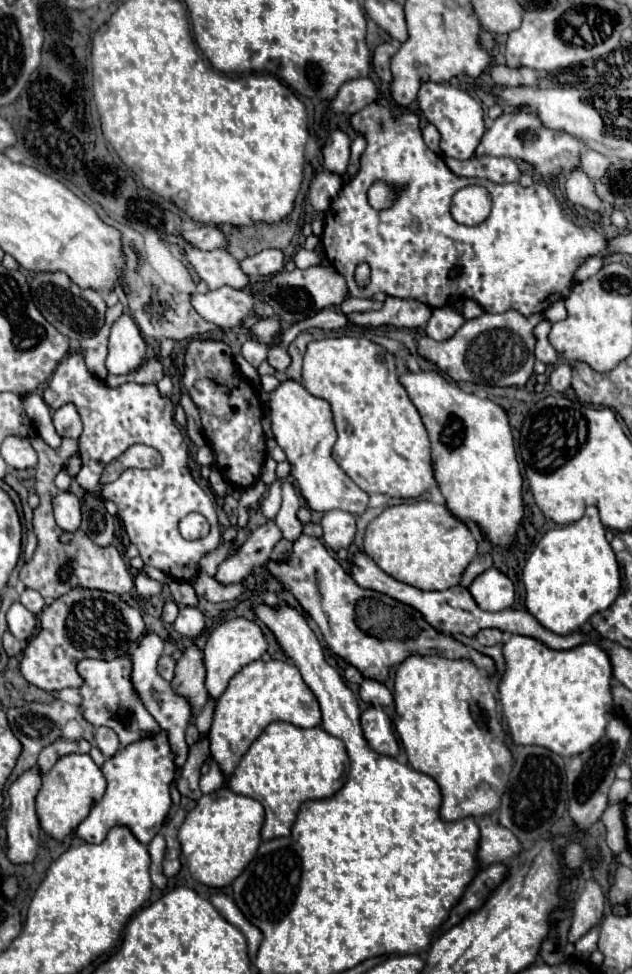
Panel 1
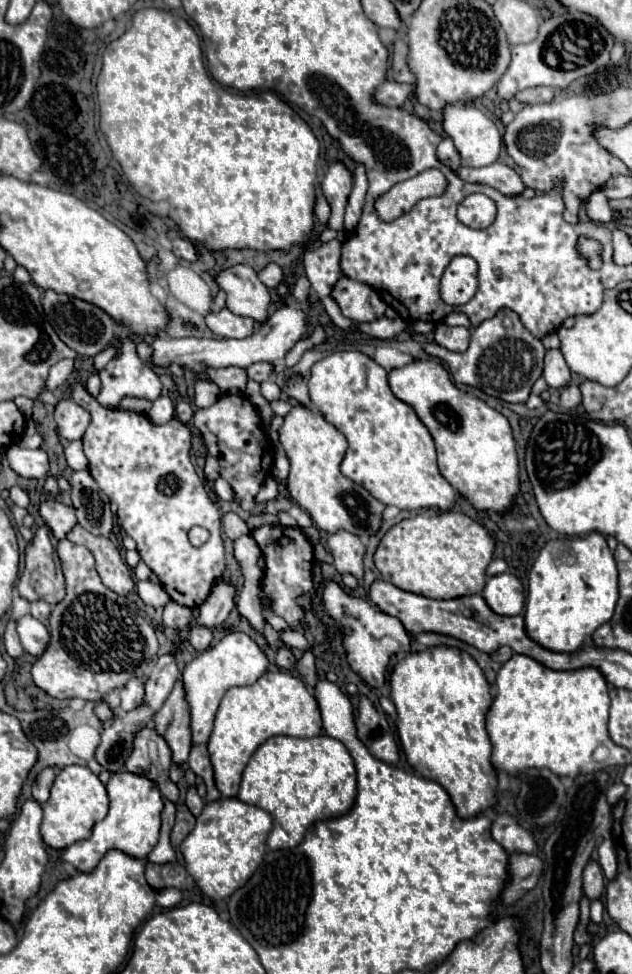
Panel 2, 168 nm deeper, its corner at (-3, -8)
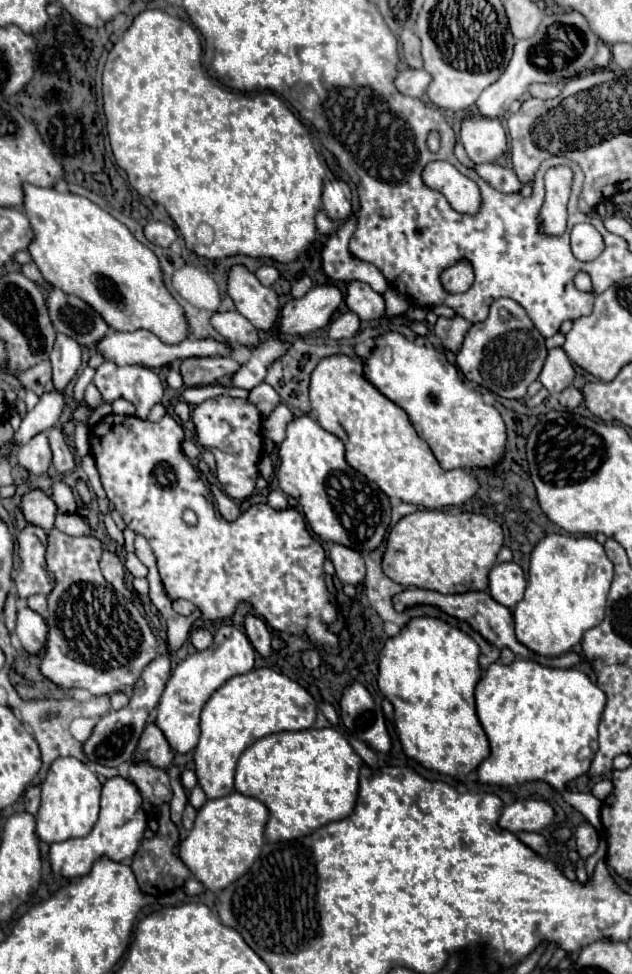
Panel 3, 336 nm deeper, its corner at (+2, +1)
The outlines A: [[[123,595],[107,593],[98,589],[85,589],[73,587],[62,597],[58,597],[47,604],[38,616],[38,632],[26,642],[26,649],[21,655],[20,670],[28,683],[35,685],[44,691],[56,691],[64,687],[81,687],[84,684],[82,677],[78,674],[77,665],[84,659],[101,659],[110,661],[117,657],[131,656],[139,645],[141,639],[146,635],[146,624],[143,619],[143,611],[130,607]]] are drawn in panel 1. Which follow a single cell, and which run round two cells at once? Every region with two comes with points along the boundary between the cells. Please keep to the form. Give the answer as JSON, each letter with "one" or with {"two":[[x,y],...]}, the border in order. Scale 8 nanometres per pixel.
{"A":"one"}

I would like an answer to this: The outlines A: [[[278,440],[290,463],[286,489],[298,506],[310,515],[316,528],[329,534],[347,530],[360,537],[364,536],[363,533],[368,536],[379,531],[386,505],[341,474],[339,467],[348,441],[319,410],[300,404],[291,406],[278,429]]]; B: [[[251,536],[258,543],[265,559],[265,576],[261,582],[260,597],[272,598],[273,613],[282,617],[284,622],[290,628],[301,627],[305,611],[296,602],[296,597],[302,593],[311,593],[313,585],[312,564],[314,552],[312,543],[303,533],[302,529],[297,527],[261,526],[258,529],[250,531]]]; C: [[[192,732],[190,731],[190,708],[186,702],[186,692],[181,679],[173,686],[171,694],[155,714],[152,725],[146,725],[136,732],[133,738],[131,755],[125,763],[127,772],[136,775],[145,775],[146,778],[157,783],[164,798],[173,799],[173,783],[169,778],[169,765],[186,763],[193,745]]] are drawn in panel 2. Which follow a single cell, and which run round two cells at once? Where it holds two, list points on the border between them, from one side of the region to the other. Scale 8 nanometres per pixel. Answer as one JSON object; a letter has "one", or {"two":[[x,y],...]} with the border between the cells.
{"A":"one","B":"one","C":{"two":[[152,724],[153,729],[165,740],[169,748],[169,757],[172,761]]}}

